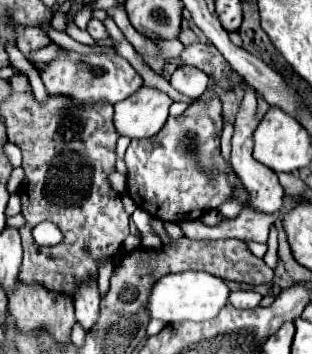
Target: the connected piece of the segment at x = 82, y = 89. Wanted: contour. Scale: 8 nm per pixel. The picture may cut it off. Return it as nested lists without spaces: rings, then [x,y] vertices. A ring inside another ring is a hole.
[[[61,49],[61,55],[45,65],[41,65],[41,79],[49,95],[69,95],[77,101],[123,101],[143,87],[141,75],[129,65],[121,55],[79,55],[75,51]]]

